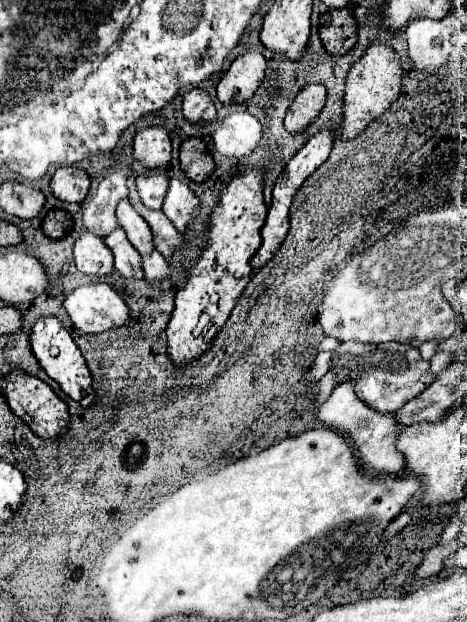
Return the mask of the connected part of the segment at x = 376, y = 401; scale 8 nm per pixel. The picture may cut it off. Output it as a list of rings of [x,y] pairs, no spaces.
[[[347,341],[333,351],[331,359],[333,361],[329,363],[329,371],[337,375],[337,385],[343,381],[355,381],[355,395],[379,413],[395,413],[397,409],[401,409],[401,405],[417,397],[435,377],[433,373],[429,373],[429,361],[421,359],[419,349],[405,343],[367,345]]]

